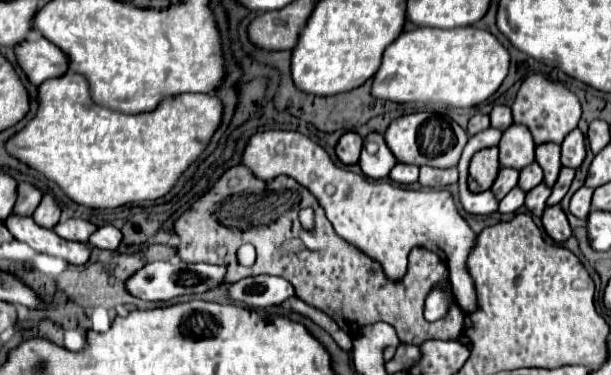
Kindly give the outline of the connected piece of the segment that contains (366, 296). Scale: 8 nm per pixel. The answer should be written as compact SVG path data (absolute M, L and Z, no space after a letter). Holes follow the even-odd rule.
M234 167L224 173L224 177L210 193L200 197L192 209L176 221L174 229L180 237L178 255L184 261L226 265L228 283L256 275L284 277L294 285L302 301L328 313L350 335L358 333L358 329L364 325L384 321L396 329L402 343L422 345L428 339L458 339L464 329L466 313L460 309L456 299L450 303L450 313L446 313L436 323L424 319L424 301L428 293L434 289L434 285L450 283L446 261L442 261L436 253L418 247L408 257L404 279L388 279L378 261L336 235L332 223L326 221L324 209L316 197L286 175L280 175L274 181L262 181L248 167ZM300 207L314 209L312 231L306 231L300 225ZM288 239L300 239L304 249L300 253L282 255L280 247ZM244 243L252 243L258 251L258 259L252 267L244 267L236 259L236 251Z

